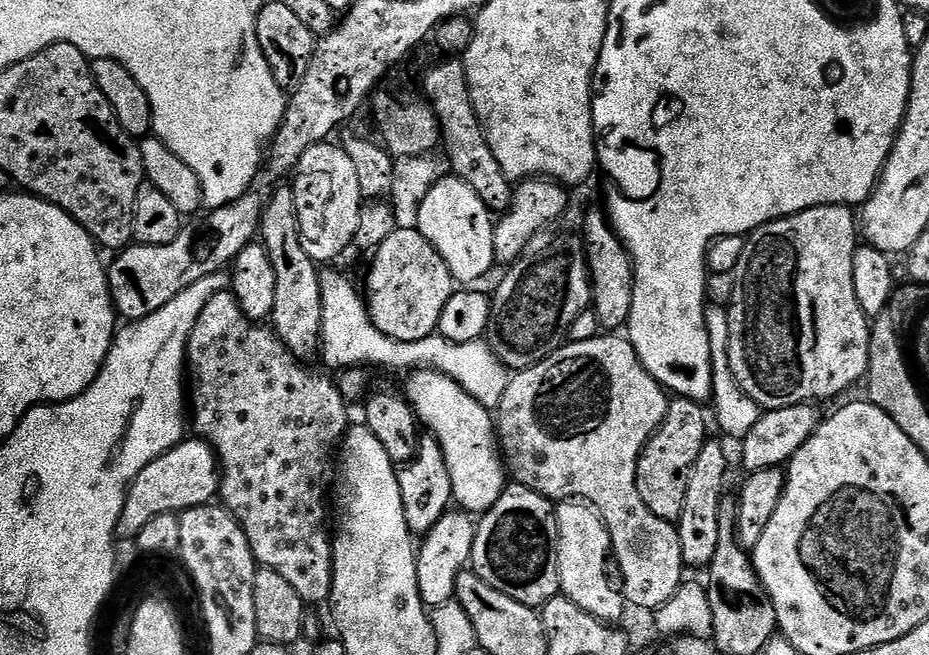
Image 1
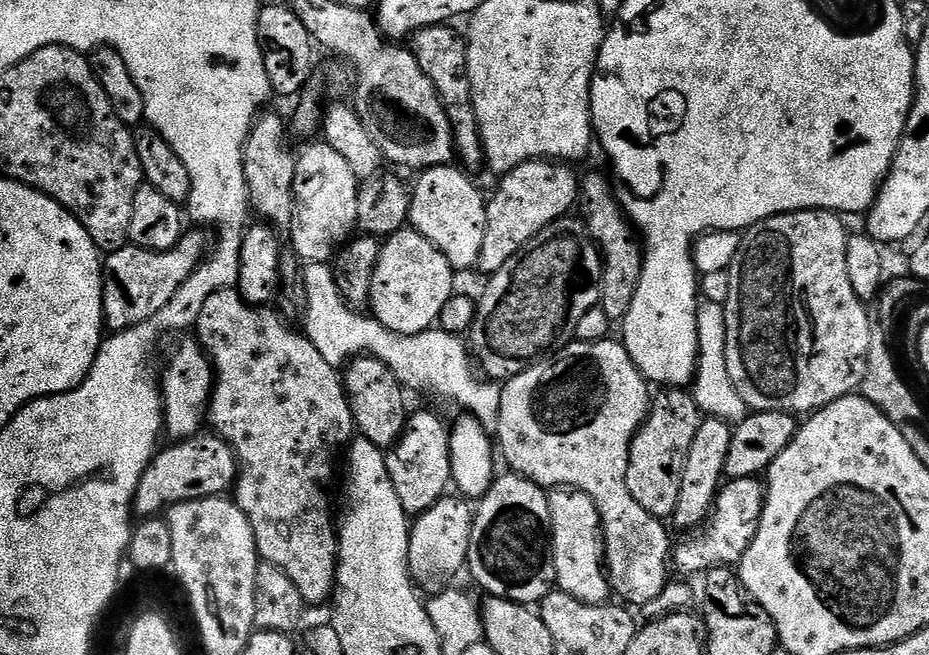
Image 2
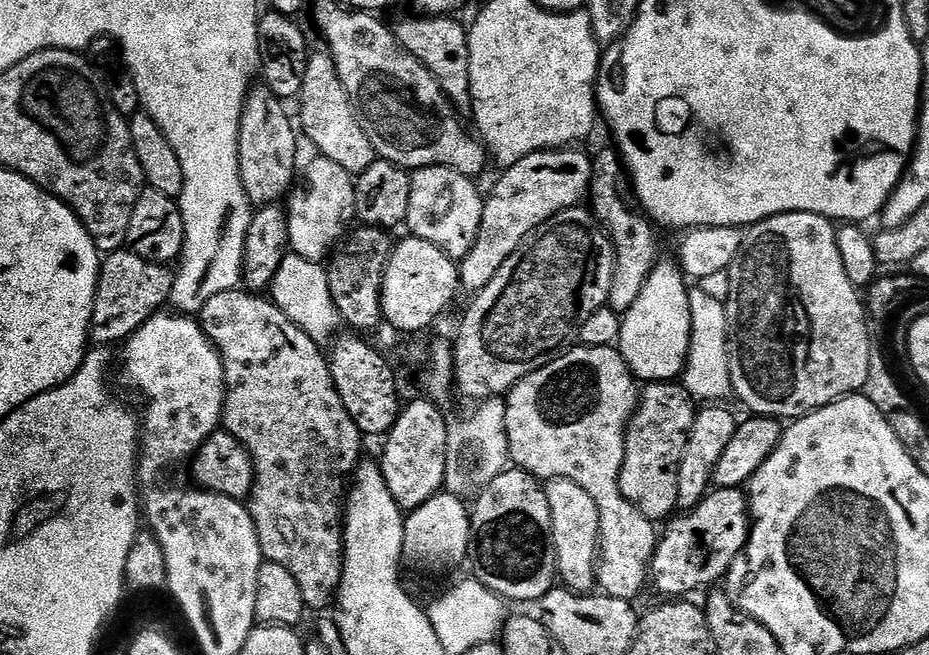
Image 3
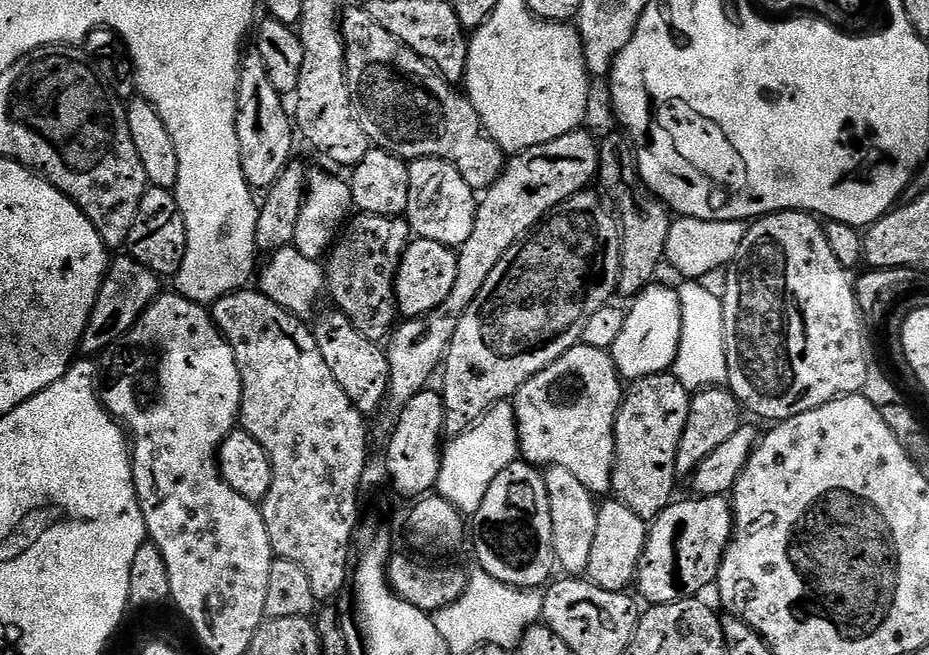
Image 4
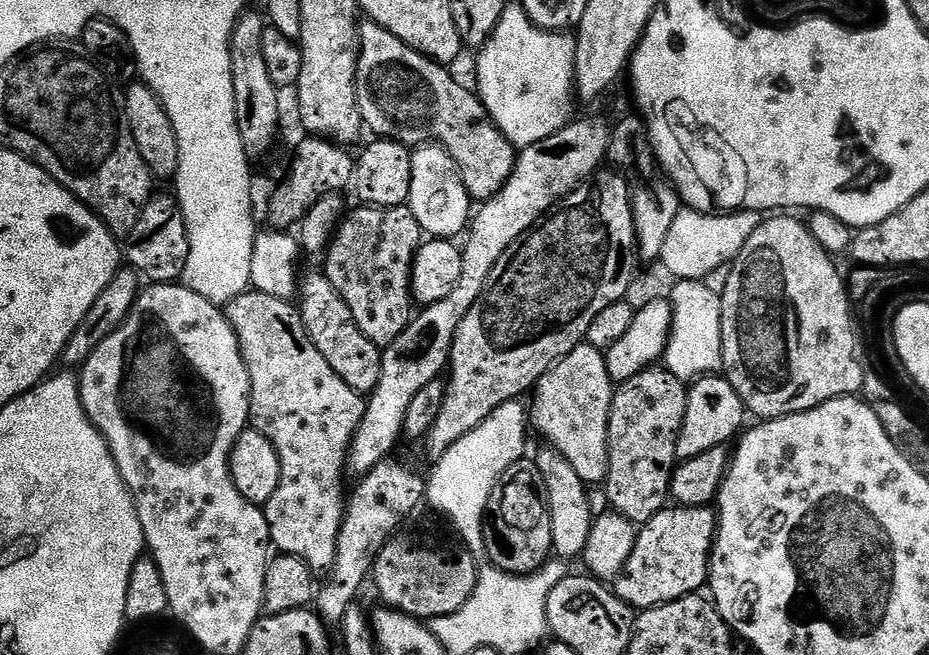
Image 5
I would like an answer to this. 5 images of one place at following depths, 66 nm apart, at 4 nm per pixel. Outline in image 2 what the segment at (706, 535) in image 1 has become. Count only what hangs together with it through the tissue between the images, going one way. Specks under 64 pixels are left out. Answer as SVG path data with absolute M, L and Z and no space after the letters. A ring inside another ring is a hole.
M701 419L698 434L694 434L694 442L690 442L686 470L682 470L682 491L678 494L678 506L674 506L671 523L688 528L684 530L696 530L711 516L712 509L716 507L716 495L726 480L724 467L726 454L730 454L733 431L733 425L725 420Z

